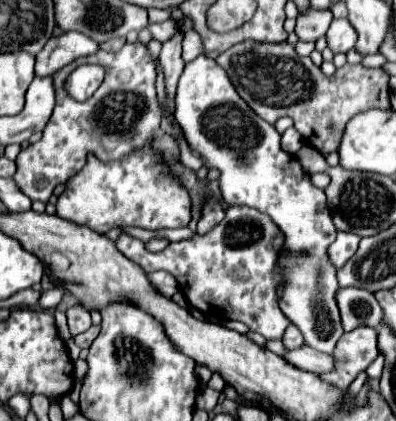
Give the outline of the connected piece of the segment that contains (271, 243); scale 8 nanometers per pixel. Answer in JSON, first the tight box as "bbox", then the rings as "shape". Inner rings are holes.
{"bbox":[115,206,289,340],"shape":[[[229,206],[221,224],[209,234],[193,234],[189,240],[171,242],[163,252],[147,252],[145,244],[129,234],[121,234],[115,242],[117,248],[147,274],[165,270],[179,282],[179,290],[189,304],[201,310],[205,316],[215,314],[223,320],[239,320],[249,326],[251,332],[259,332],[267,340],[281,340],[289,318],[279,308],[277,288],[281,282],[281,246],[283,238],[273,220],[249,206]]]}

